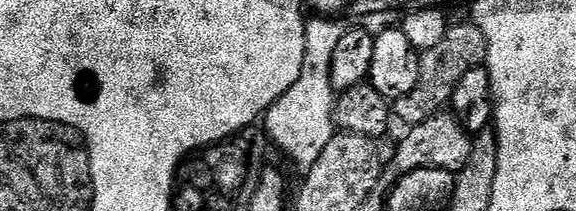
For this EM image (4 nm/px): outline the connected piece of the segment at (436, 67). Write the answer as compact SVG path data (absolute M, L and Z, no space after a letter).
M455 23L444 34L439 49L421 53L420 82L416 82L416 90L412 90L412 94L404 94L404 98L393 101L393 115L397 119L399 116L406 126L428 122L428 118L443 111L453 101L456 86L460 86L460 78L464 78L468 70L485 65L487 54L488 42L477 23Z

